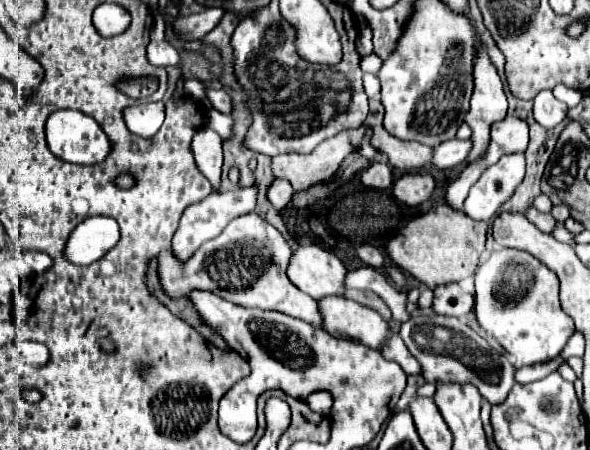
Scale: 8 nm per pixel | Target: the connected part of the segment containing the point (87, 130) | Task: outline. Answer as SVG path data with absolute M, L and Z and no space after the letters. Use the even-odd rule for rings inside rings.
M58 110L52 113L46 121L46 139L50 151L70 163L86 163L94 165L108 156L111 145L106 136L102 136L102 128L94 118L76 110ZM64 119L64 121L62 121Z

